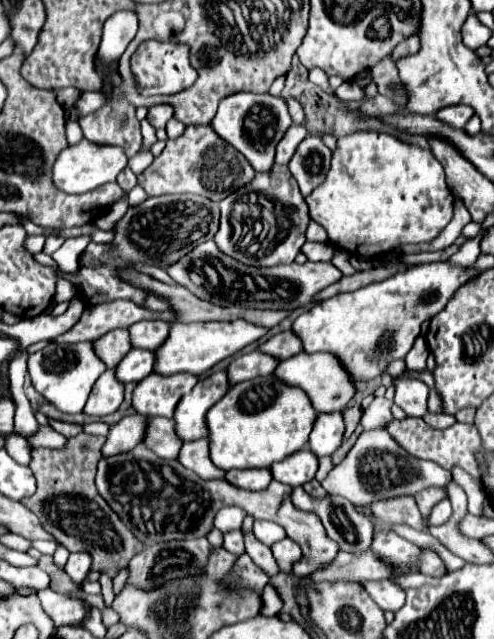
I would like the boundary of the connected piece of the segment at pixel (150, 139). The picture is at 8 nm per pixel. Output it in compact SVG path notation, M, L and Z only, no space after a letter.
M143 119L140 125L143 137L143 146L140 153L149 152L151 146L157 141L156 130L147 119Z

